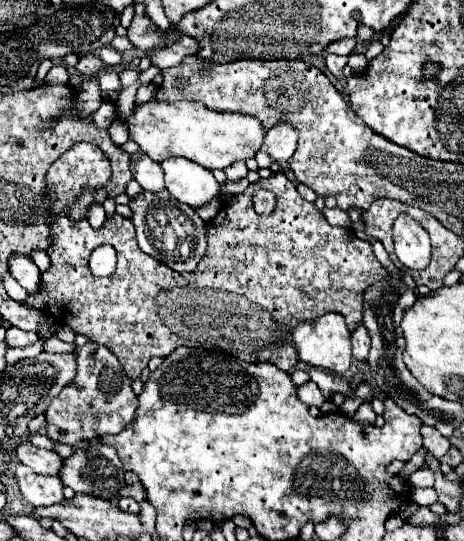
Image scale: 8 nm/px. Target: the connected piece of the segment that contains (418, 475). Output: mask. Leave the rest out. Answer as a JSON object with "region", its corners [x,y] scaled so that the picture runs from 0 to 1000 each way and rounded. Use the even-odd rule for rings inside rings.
{"region":[[[912,863],[888,874],[881,887],[897,902],[933,900],[933,871],[925,863]]]}

